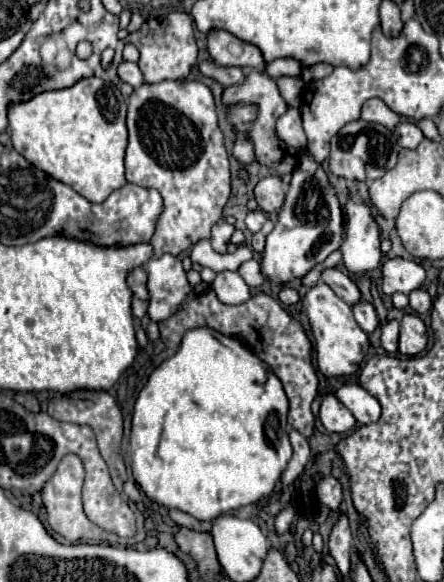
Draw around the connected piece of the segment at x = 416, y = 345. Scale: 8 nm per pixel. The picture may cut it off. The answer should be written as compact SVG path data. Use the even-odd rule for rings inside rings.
M409 313L401 319L401 335L399 335L399 353L401 355L419 355L427 347L427 327L415 315Z

